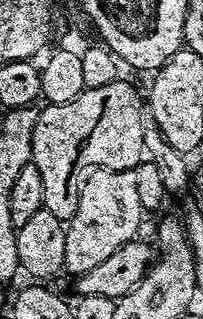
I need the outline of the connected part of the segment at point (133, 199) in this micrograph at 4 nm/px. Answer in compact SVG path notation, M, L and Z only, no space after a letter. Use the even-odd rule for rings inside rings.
M93 169L84 176L79 193L79 205L69 220L67 233L67 253L64 270L70 271L73 277L87 273L87 269L95 269L107 257L111 257L113 249L122 241L134 238L137 222L143 218L139 205L139 193L136 187L135 170L106 171Z

